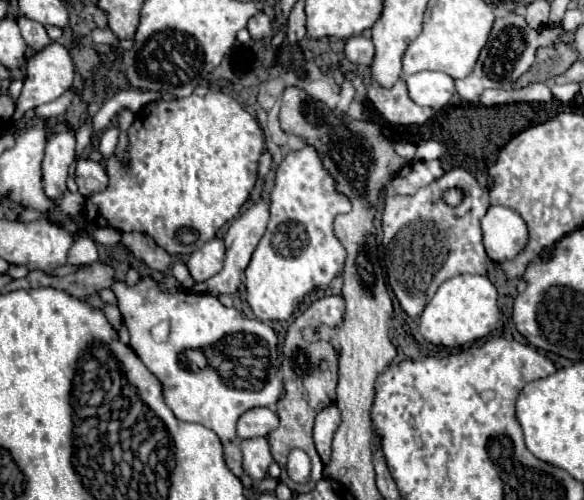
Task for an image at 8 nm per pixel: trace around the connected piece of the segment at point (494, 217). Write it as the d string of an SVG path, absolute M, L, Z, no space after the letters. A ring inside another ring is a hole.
M491 205L487 215L481 219L483 245L491 261L505 263L513 261L527 245L529 231L523 217L509 207Z

